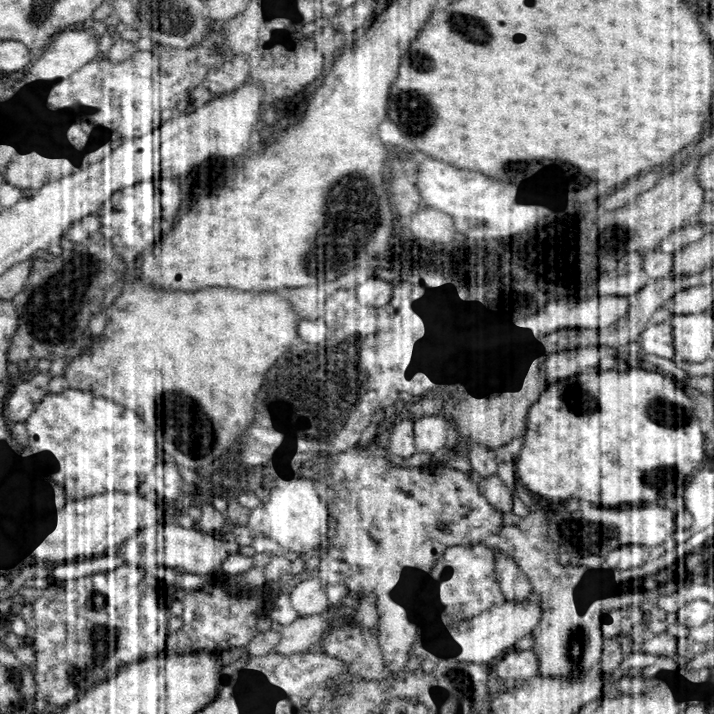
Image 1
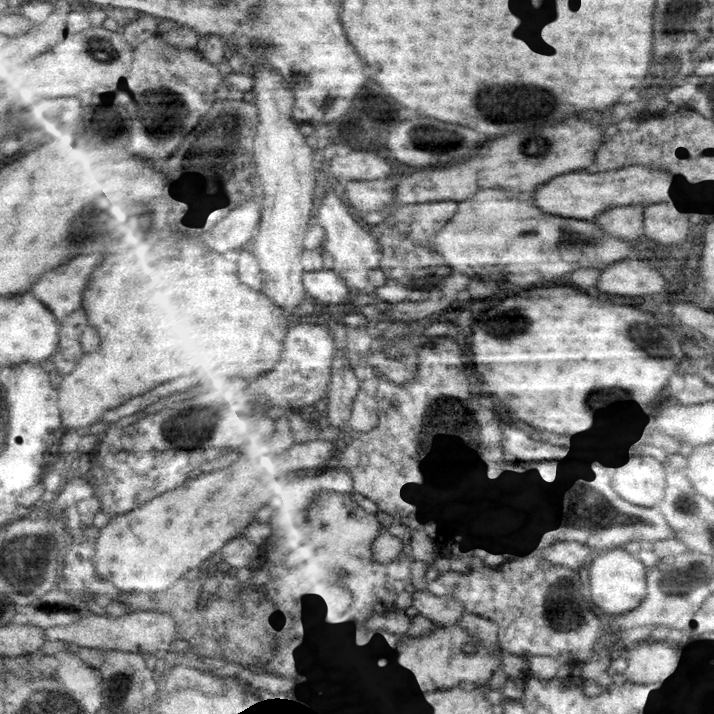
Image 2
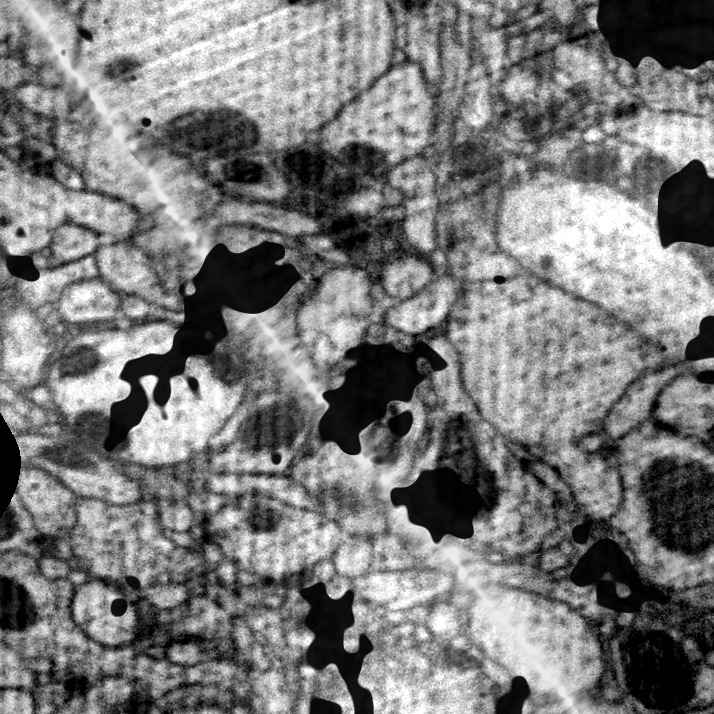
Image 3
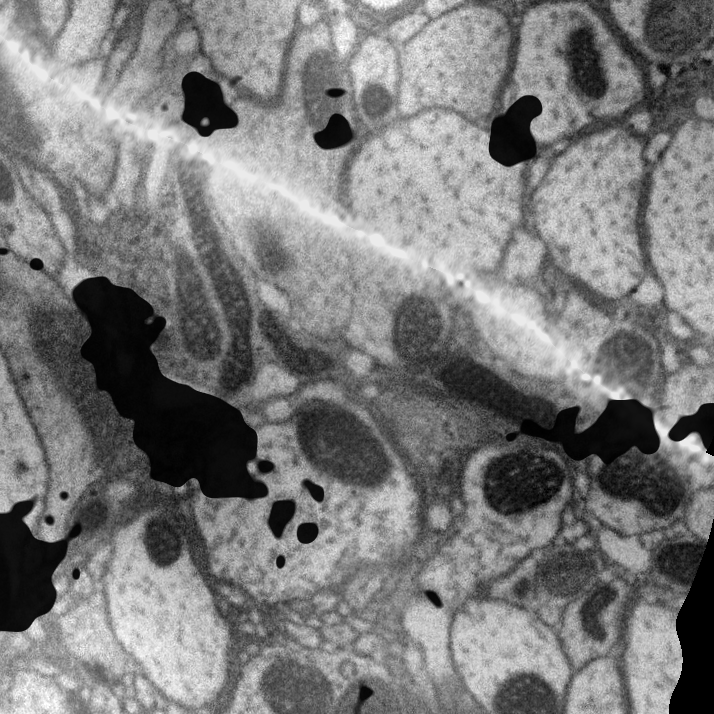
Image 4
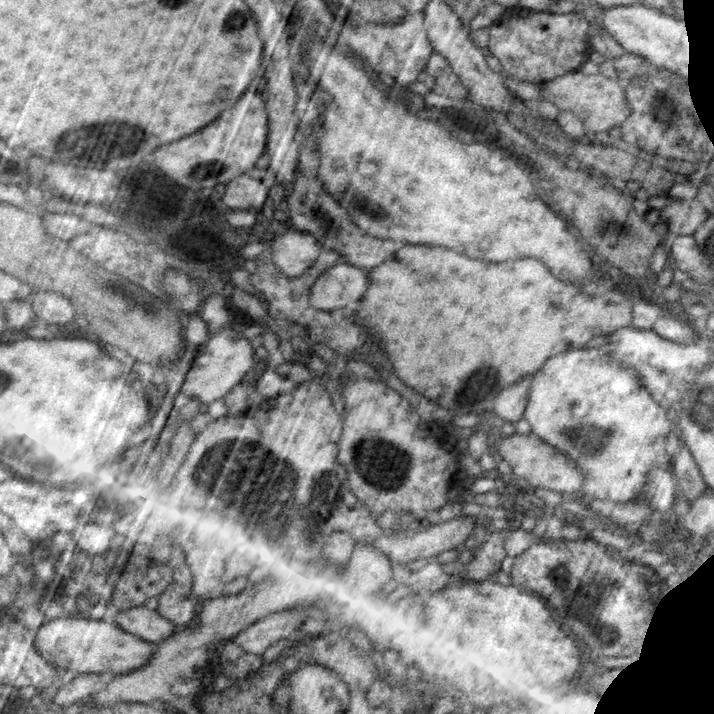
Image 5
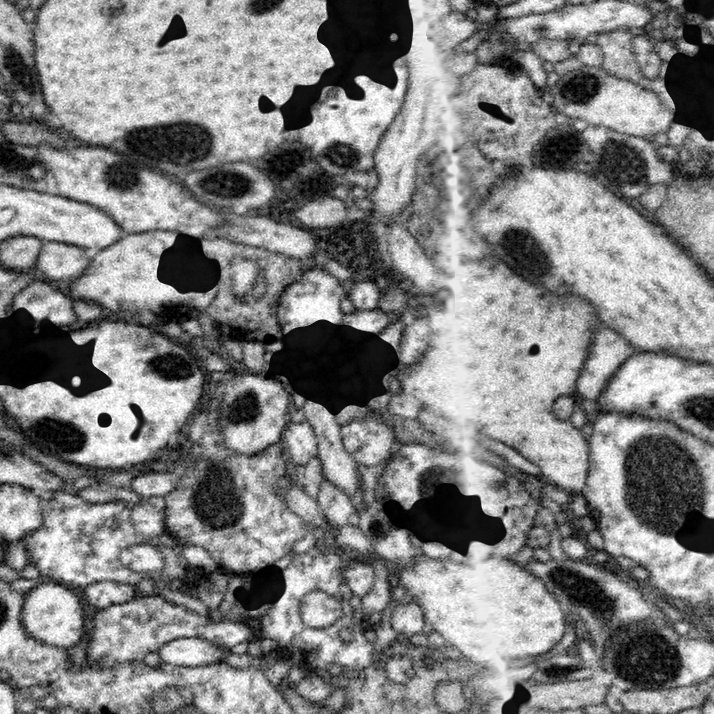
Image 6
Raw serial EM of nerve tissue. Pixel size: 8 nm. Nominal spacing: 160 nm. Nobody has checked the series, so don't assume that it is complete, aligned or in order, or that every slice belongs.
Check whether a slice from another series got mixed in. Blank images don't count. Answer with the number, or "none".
4

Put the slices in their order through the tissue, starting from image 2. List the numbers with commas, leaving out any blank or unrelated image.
2, 6, 3, 5, 1

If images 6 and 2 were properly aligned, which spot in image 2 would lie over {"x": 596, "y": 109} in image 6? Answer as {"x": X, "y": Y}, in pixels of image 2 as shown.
{"x": 78, "y": 71}

